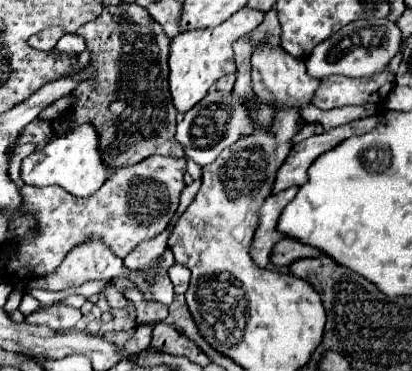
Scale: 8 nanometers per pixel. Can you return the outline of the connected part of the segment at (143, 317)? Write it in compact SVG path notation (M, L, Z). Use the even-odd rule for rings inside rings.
M137 287L125 289L123 295L129 301L133 301L135 311L137 311L137 323L139 325L155 325L155 323L161 323L167 317L167 305L155 303L155 301L147 301Z

